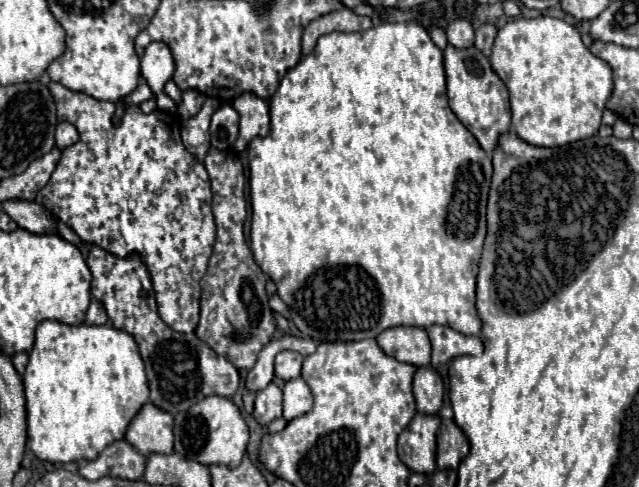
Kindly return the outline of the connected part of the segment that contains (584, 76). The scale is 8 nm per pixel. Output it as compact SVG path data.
M552 16L540 18L516 18L510 20L502 30L498 30L492 56L490 56L492 70L500 76L510 92L510 106L512 106L512 128L524 142L532 146L564 146L576 140L590 138L598 132L602 112L606 108L606 100L612 92L612 70L610 66L594 56L580 40L580 34L574 26L566 24L564 20Z

